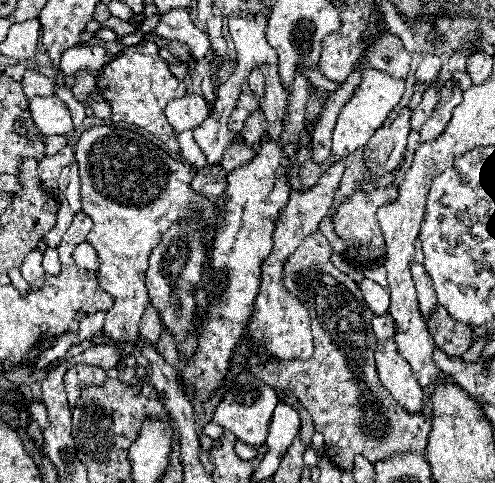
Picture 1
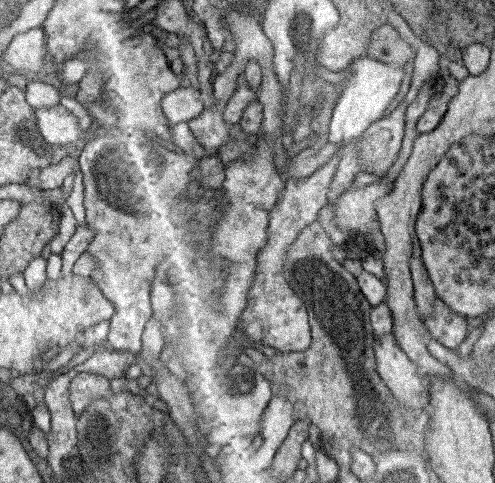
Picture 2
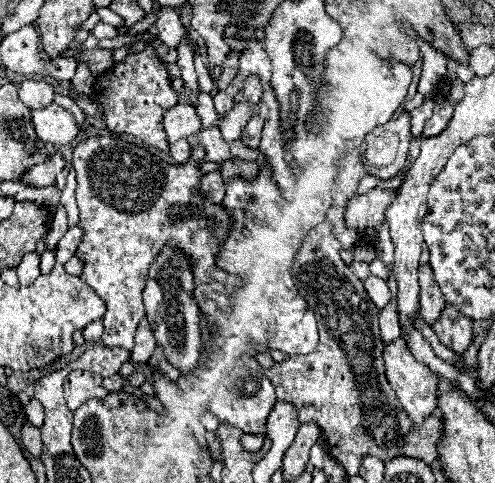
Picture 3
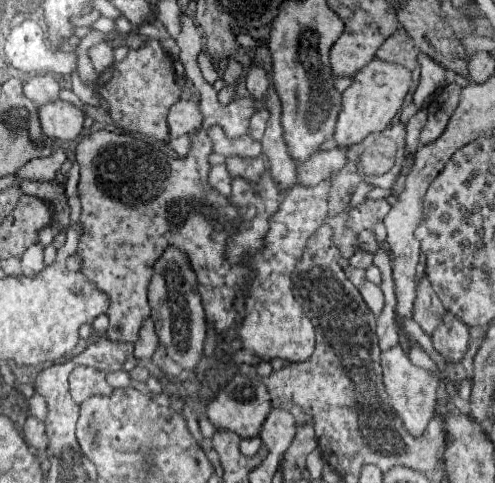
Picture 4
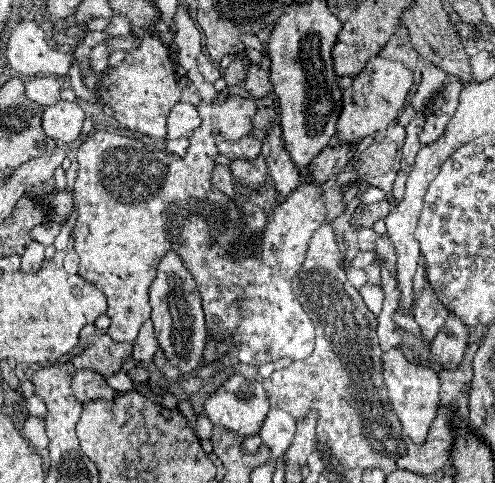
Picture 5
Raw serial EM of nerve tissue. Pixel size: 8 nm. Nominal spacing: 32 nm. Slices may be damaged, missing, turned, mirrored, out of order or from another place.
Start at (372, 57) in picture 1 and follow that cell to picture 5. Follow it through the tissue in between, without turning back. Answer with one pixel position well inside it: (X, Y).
(398, 49)

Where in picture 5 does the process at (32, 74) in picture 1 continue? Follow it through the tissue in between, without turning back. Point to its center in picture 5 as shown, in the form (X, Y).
(44, 91)

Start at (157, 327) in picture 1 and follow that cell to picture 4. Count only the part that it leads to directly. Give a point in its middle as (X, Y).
(149, 341)

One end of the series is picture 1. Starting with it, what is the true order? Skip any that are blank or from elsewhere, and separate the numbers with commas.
1, 2, 3, 4, 5

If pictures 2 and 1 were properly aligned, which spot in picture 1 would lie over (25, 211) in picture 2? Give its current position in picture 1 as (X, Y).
(22, 202)

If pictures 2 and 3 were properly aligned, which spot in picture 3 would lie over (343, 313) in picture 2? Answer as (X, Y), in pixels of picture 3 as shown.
(350, 316)

